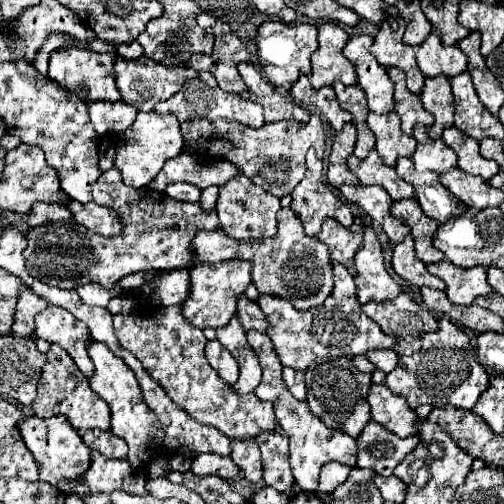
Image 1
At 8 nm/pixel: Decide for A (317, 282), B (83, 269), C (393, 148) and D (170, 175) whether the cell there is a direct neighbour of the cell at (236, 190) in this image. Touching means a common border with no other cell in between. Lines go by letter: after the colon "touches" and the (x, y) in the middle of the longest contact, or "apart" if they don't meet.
A: touches (253, 240)
B: touches (217, 218)
C: apart
D: touches (229, 180)

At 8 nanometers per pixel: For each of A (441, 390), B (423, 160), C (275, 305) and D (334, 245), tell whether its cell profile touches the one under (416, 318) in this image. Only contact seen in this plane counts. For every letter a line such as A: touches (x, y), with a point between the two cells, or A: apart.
A: touches (431, 331)
B: apart
C: touches (379, 326)
D: apart

